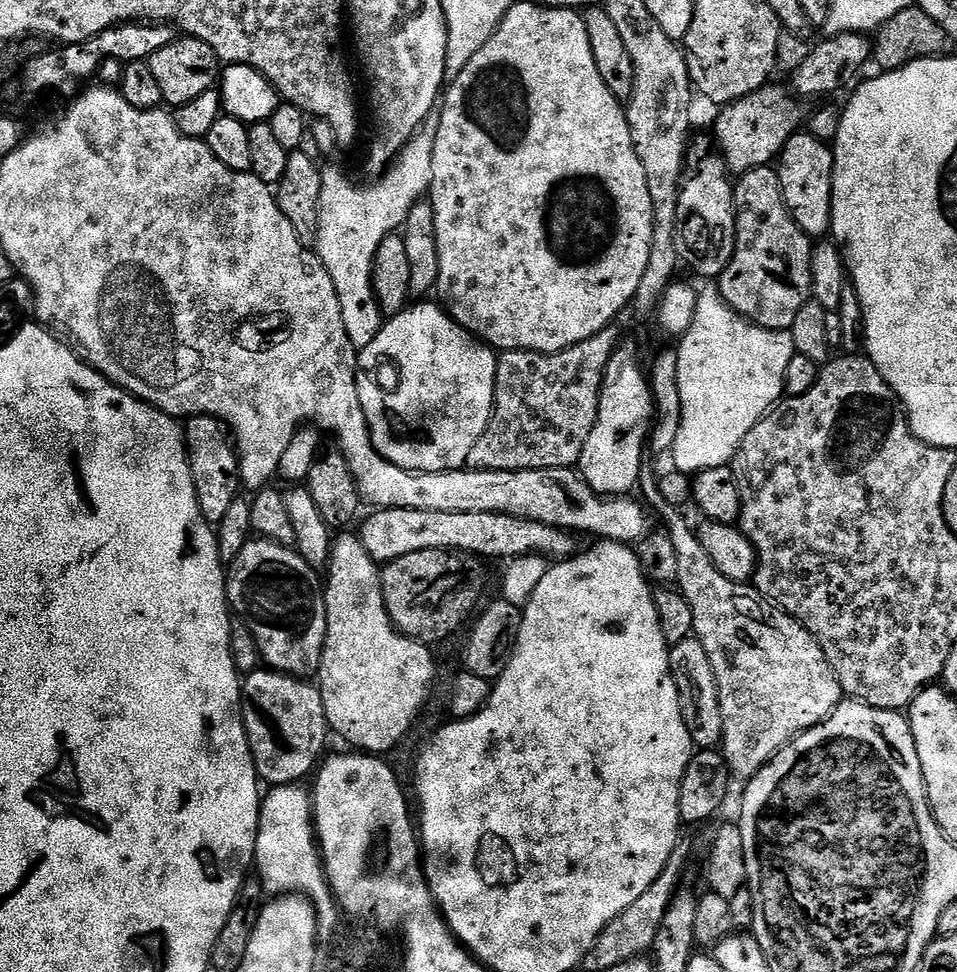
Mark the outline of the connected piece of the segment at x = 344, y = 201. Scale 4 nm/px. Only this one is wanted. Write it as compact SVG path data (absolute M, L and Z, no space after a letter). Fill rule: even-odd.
M434 110L424 123L420 131L412 135L412 139L392 161L390 167L379 178L373 179L372 184L355 184L344 172L336 168L325 167L320 173L322 178L322 194L320 195L320 229L316 235L314 251L326 266L330 278L334 282L334 290L338 290L338 303L342 306L342 322L346 322L346 334L350 334L350 342L359 349L370 346L380 332L382 313L376 295L372 292L372 263L378 246L389 234L395 233L408 217L409 210L432 187L432 151L436 127L440 121L439 111Z

